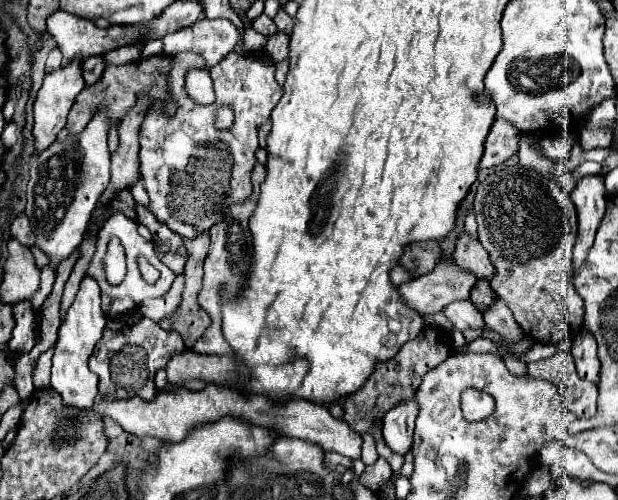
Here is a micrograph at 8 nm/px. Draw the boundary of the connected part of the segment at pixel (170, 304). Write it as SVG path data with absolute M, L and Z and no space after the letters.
M184 274L176 276L170 292L164 298L156 298L156 300L146 300L140 306L140 314L148 316L150 320L160 322L162 318L166 318L168 314L172 314L174 310L178 310L178 302L182 302L182 290L184 290Z

